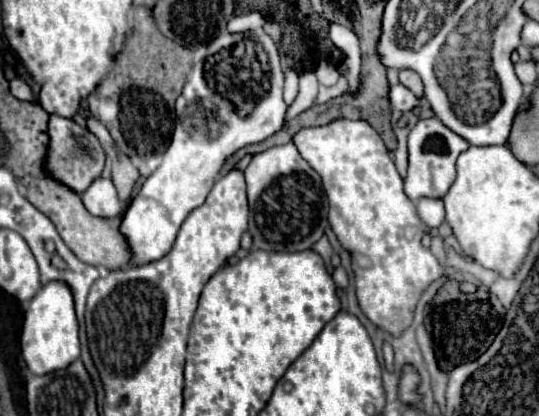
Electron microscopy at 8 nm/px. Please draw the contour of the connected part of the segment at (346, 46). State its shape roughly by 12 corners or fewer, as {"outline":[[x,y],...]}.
{"outline":[[333,23],[331,41],[345,53],[349,91],[359,89],[361,53],[355,33]]}

